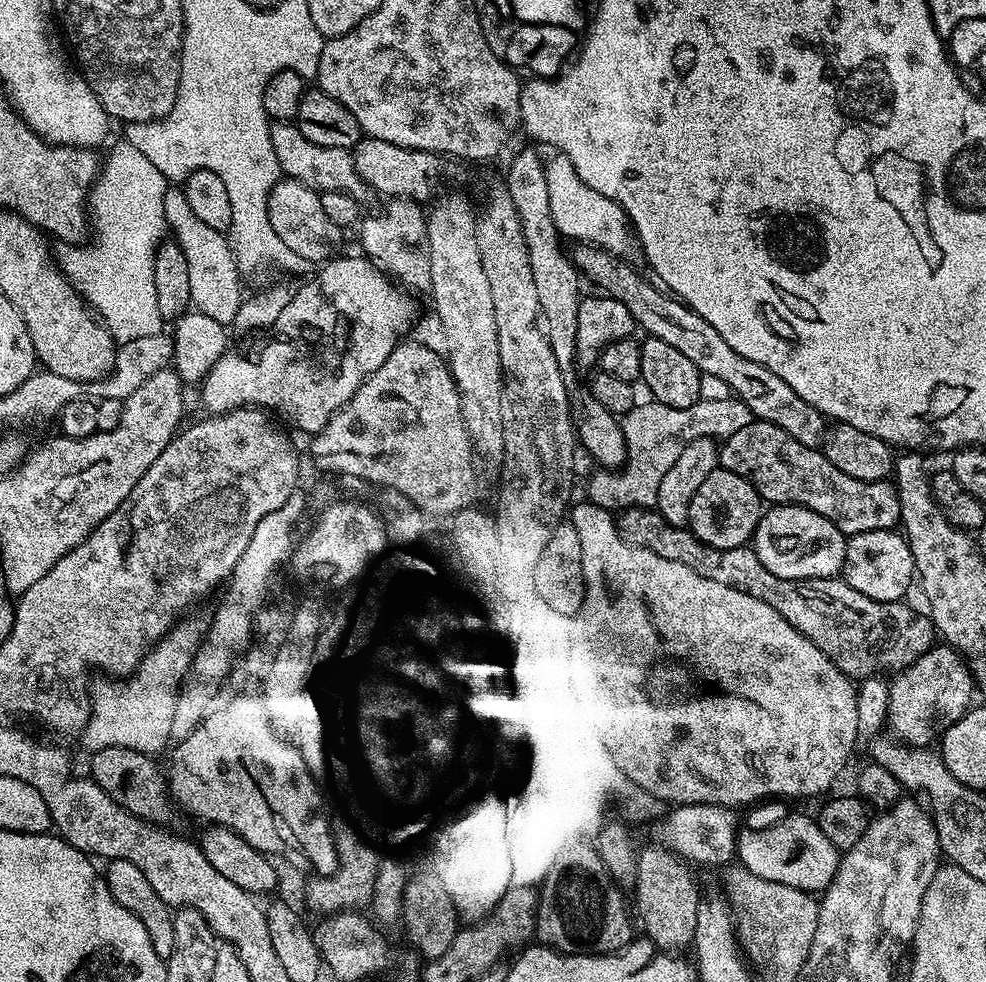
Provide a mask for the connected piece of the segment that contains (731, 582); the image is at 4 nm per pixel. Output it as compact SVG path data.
M624 508L619 513L618 523L620 532L625 540L634 544L641 544L655 553L662 554L676 562L690 566L702 578L710 578L714 582L722 582L722 586L730 586L766 602L766 606L774 606L791 625L806 634L812 642L821 648L843 672L854 682L861 682L880 676L881 674L895 674L922 658L934 646L932 639L937 639L938 633L929 617L923 611L915 612L908 602L878 602L874 598L866 598L866 594L858 594L854 586L850 586L843 578L831 580L791 580L778 578L778 574L770 574L766 566L758 558L755 547L743 548L715 548L702 541L692 532L691 527L679 528L668 524L659 511L650 508Z

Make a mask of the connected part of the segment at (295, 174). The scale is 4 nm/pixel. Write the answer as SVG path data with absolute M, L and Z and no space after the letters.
M276 122L271 125L270 129L274 154L278 154L280 171L287 179L302 182L318 193L347 192L350 196L360 198L363 192L366 192L366 185L356 172L354 158L349 149L314 146L314 142L310 142L310 138L302 138L302 134L292 122Z

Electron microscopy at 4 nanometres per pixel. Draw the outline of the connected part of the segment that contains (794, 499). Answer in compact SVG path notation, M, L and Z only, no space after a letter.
M753 418L738 434L727 437L720 448L719 467L730 470L754 486L761 501L769 505L801 504L822 514L845 537L870 530L892 530L900 521L900 494L888 480L866 482L842 474L834 462L824 457L819 447L811 448L786 434L782 426Z

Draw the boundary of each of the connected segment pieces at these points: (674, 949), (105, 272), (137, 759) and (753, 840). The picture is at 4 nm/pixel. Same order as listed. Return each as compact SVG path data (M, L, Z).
M641 847L636 858L638 874L634 889L634 912L639 923L640 920L644 923L643 935L656 947L676 954L681 951L679 948L684 948L687 944L689 947L696 939L702 895L700 896L700 888L692 877L689 861L666 847L655 847Z
M119 142L103 157L100 172L88 191L87 209L90 217L90 242L79 246L60 246L54 252L54 259L73 290L93 313L102 321L112 339L125 344L134 338L146 338L146 334L162 331L158 314L158 294L154 294L154 262L156 248L165 239L166 225L163 214L163 196L167 194L170 181L150 163L150 158L135 146Z
M103 748L97 752L91 753L91 779L95 780L98 787L109 796L119 808L125 808L131 816L137 816L139 820L146 820L150 824L157 826L167 825L167 820L172 816L173 801L170 799L170 793L166 783L165 773L162 768L155 764L151 755L130 750L129 748Z
M792 812L769 828L746 827L736 837L736 856L750 874L766 878L766 882L782 882L782 886L794 886L803 892L823 893L830 886L840 865L840 849L822 834L819 823L800 812Z

